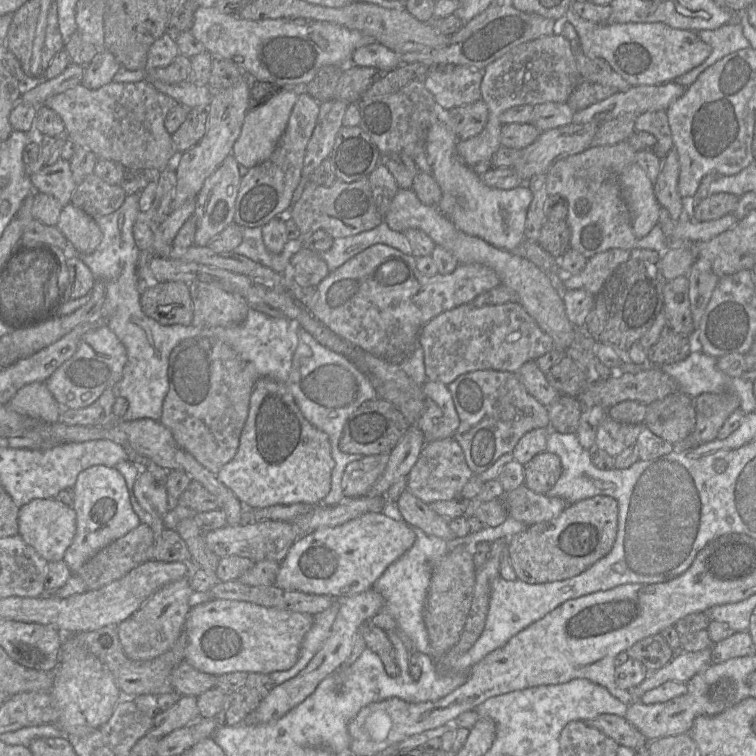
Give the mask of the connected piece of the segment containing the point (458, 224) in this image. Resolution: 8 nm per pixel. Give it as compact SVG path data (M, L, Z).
M443 120L431 124L425 143L428 171L441 189L438 210L455 227L467 235L509 252L515 252L525 239L524 230L532 192L526 184L513 189L498 189L485 185L480 176L469 168L457 152L459 139Z

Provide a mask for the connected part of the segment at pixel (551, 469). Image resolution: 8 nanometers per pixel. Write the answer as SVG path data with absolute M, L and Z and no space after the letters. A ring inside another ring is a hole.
M543 451L524 465L524 485L535 493L546 494L562 474L559 456Z

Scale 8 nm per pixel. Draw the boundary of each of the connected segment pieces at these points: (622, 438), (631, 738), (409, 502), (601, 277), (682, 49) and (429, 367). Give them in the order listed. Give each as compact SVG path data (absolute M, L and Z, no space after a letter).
M607 415L599 425L594 450L602 450L615 457L636 443L643 426L644 423L621 423Z
M601 714L585 722L588 726L598 729L621 746L636 749L647 745L649 742L625 717Z
M405 490L396 502L396 506L410 527L418 527L428 535L439 537L445 541L455 539L457 536L450 529L449 520L436 512L410 491Z
M613 248L588 258L579 273L565 275L560 281L561 291L583 289L596 296L617 267L630 258L630 251Z
M572 8L567 10L564 20L570 23L578 35L578 43L589 57L602 58L609 63L631 86L661 85L674 81L703 63L711 54L712 48L698 35L698 31L681 30L661 22L651 23L594 23L580 17Z
M518 302L482 307L469 303L443 312L422 327L417 345L424 353L428 380L446 386L457 377L477 370L515 373L524 363L554 349L552 338Z

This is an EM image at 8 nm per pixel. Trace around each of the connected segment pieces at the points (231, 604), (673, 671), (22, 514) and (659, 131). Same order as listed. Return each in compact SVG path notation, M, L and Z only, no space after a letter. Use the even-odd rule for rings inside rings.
M211 599L193 605L186 618L185 632L188 643L185 649L185 661L197 670L219 676L233 672L270 674L286 671L298 661L305 635L311 629L314 616L307 613L260 606L254 603Z
M711 647L697 651L680 651L664 667L648 671L645 680L632 691L636 700L646 692L668 681L687 683L694 675L708 668L712 663Z
M56 498L34 499L19 508L18 534L47 562L61 561L76 533L76 513L72 506Z
M665 110L644 112L637 116L635 131L652 134L658 142L661 159L673 148L673 140L668 117Z

